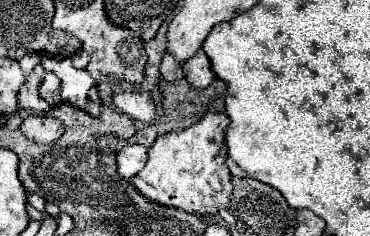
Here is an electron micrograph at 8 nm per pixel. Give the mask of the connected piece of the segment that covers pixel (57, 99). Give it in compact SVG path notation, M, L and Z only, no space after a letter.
M48 71L48 73L44 75L42 85L40 85L40 95L42 95L50 105L60 105L60 103L62 103L60 91L62 91L62 83L58 83L58 77L56 77L56 75L50 75L50 71Z

